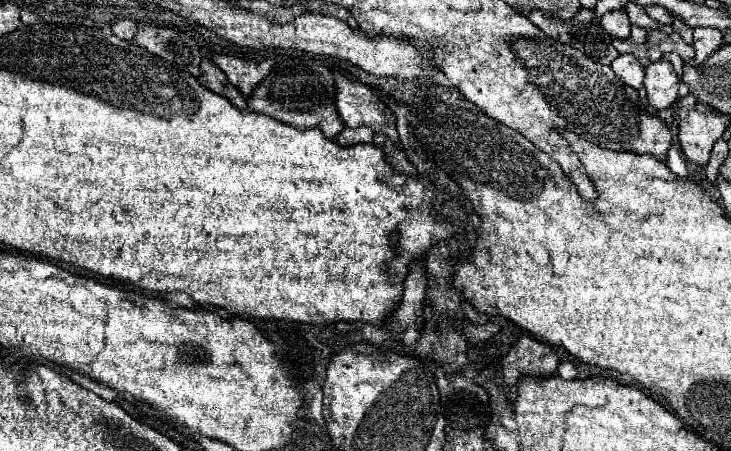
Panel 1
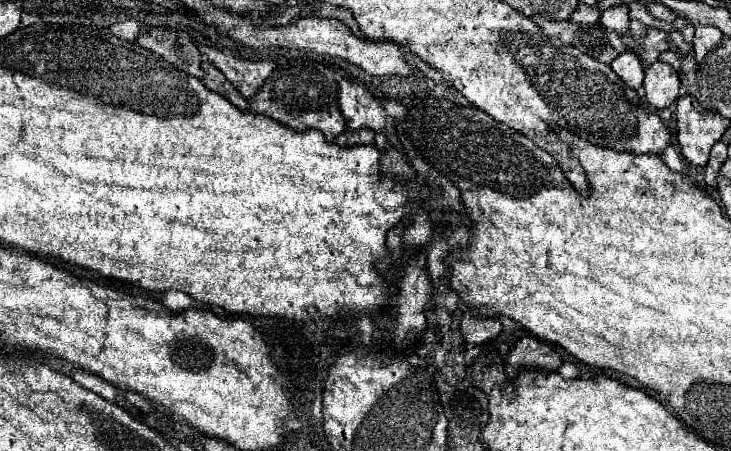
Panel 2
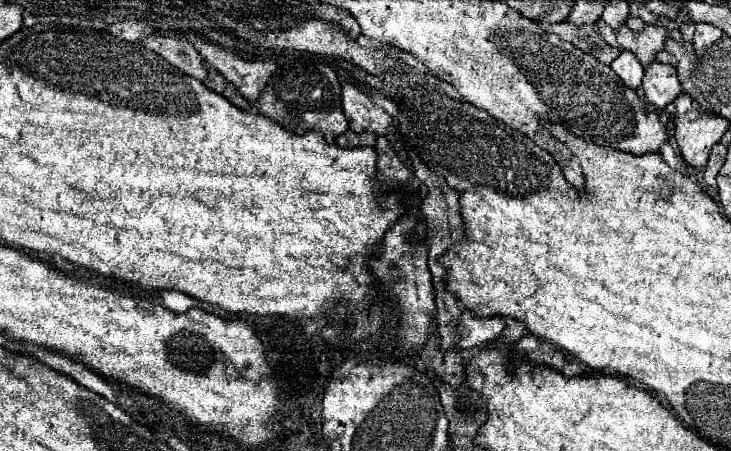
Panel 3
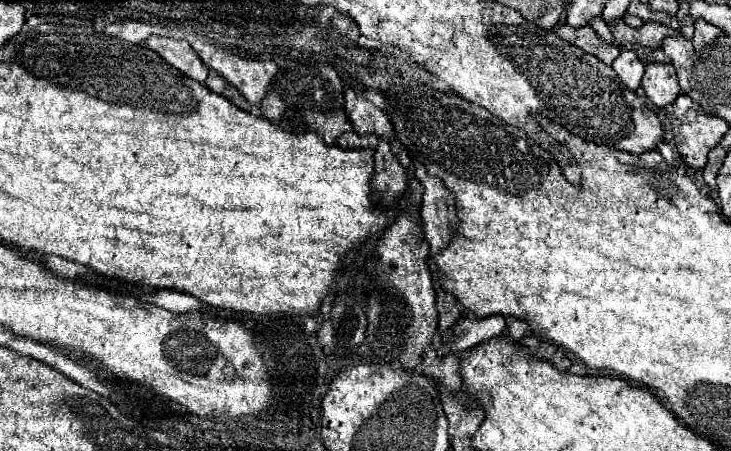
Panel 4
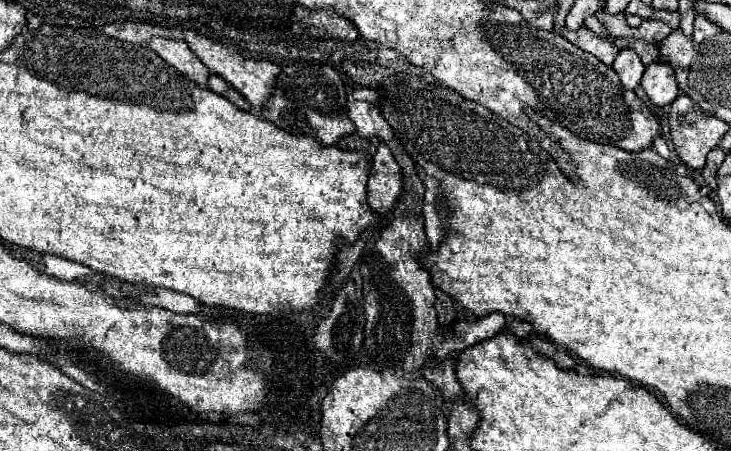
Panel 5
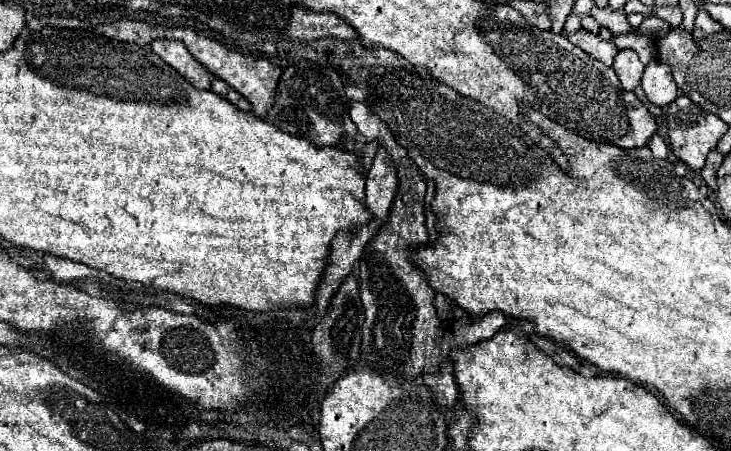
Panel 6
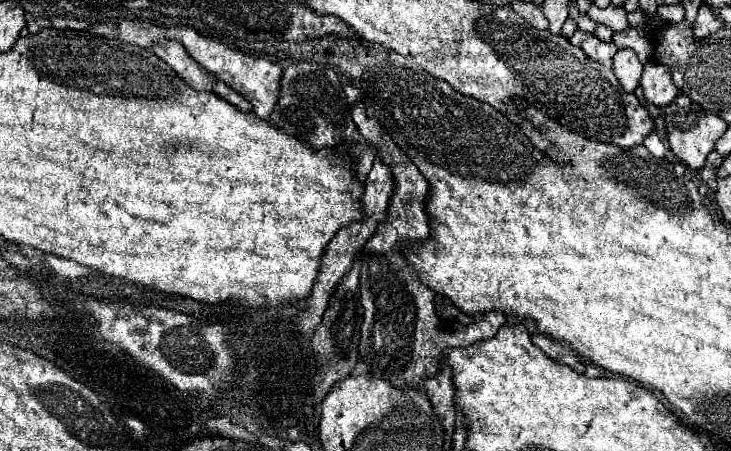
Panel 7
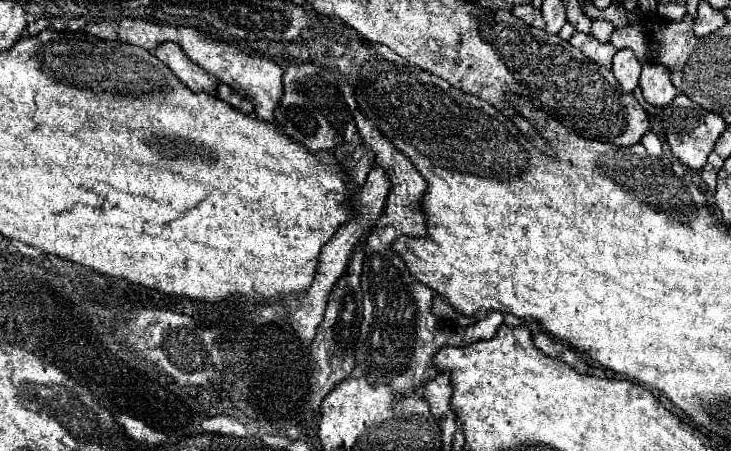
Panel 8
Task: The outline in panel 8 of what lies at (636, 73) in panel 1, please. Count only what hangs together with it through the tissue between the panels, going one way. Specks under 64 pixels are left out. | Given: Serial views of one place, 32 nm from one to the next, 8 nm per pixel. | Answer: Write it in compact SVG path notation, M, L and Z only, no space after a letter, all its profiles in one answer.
M630 48L618 50L612 62L612 72L616 76L616 80L620 82L624 92L632 92L638 86L640 80L640 72L642 72L642 64L640 60L634 56L634 52Z

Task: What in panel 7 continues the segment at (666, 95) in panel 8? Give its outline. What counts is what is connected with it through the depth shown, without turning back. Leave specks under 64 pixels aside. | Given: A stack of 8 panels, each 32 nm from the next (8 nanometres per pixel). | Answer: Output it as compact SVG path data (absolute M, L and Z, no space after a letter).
M650 60L644 66L640 86L644 90L644 98L654 106L668 106L678 96L678 88L672 82L670 68L656 60Z

